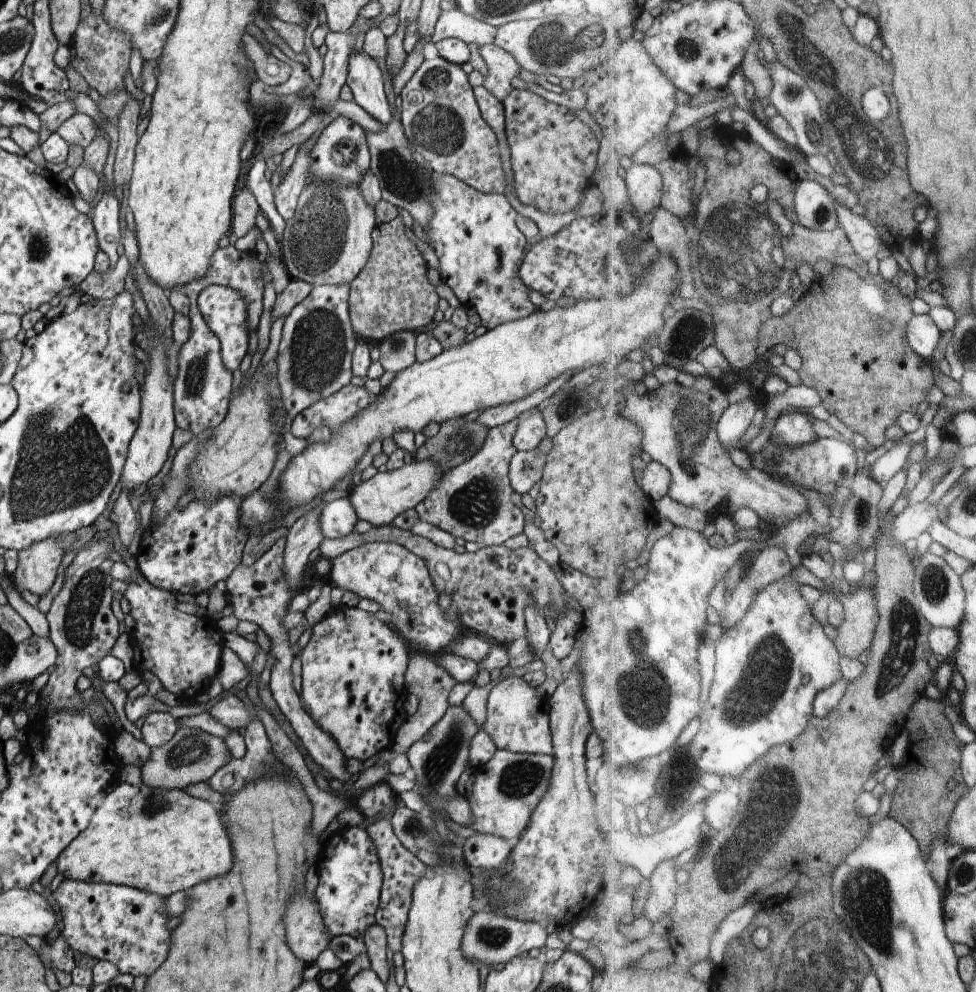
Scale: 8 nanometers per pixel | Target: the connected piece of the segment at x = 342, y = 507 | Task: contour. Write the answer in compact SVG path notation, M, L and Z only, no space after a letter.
M348 497L337 499L324 505L320 514L320 526L326 539L344 538L352 534L358 522L356 510Z

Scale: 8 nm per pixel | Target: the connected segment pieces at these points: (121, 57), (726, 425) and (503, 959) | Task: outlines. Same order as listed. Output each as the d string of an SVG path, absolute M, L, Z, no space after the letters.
M90 13L80 22L69 46L69 51L71 52L69 65L84 76L94 96L110 96L114 92L124 90L124 76L129 69L132 42L122 30L112 28L104 20L102 14L96 16L96 14Z
M752 396L743 401L732 404L724 413L719 424L719 436L727 447L736 447L748 428L754 424L754 416L758 412L758 404L754 402Z
M477 912L468 920L462 936L462 952L468 960L476 960L480 965L501 967L512 958L526 955L532 948L544 950L547 944L546 927L538 922L517 921L509 917L496 916L492 912Z

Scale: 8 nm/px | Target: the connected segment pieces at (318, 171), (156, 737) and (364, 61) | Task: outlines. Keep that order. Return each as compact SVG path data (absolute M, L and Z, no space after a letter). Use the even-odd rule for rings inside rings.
M335 116L320 134L316 148L312 148L310 160L312 160L312 166L310 166L307 182L322 178L324 182L336 182L340 186L359 186L362 178L371 170L366 131L350 118Z
M154 712L142 720L142 740L152 748L164 746L179 729L178 719L168 712Z
M352 50L348 64L348 78L354 102L363 108L374 120L386 126L392 118L390 106L384 91L383 73L372 56L363 50Z

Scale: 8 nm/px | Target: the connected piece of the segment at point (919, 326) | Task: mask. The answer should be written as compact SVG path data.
M931 313L916 315L908 328L911 345L922 356L933 357L940 346L943 330Z

